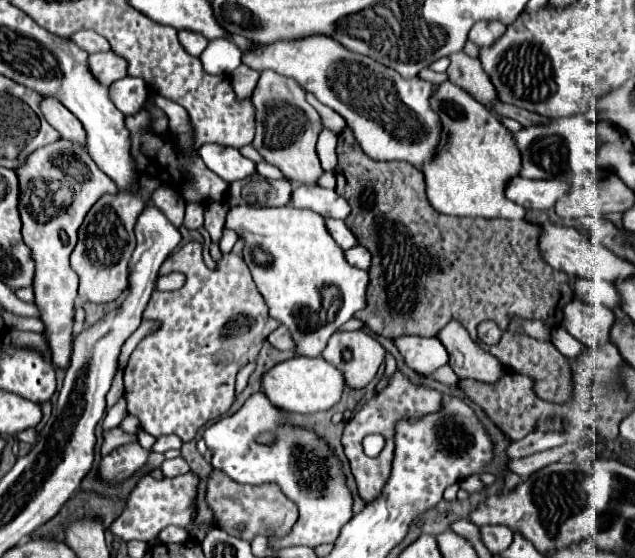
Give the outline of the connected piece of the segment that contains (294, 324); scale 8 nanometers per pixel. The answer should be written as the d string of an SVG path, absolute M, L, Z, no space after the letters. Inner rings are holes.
M238 205L226 213L226 229L238 233L244 241L244 261L252 271L254 283L270 307L270 315L286 325L296 341L296 353L306 357L318 357L326 347L328 337L346 321L346 311L336 307L332 317L318 311L304 311L302 301L322 301L322 287L334 287L336 297L332 301L362 301L366 307L368 271L352 267L344 259L344 251L336 245L328 233L324 219L308 209L284 207L252 207ZM344 317L344 319L342 319Z

